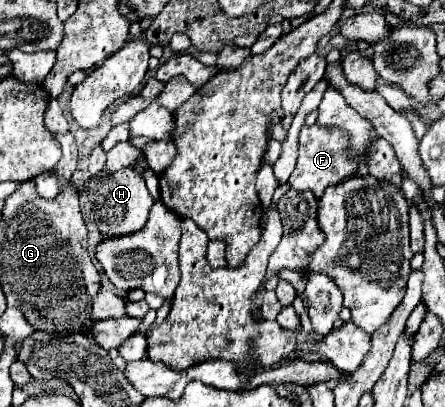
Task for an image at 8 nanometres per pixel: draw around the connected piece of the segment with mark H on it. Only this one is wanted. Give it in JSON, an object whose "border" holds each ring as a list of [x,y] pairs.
{"border":[[[122,168],[118,172],[102,170],[98,176],[90,180],[88,188],[92,212],[102,236],[124,236],[128,232],[140,232],[146,226],[150,208],[154,206],[154,198],[150,196],[146,182],[140,174],[132,172],[130,168]]]}

